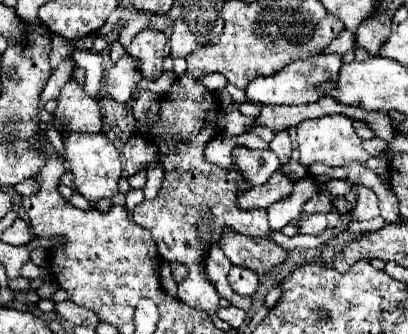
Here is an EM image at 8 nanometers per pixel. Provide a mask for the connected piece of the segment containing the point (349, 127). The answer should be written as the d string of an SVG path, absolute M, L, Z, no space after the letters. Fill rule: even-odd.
M329 115L329 117L301 121L301 125L297 125L297 143L299 143L299 155L301 155L299 161L307 165L315 161L323 161L327 165L365 161L365 149L361 147L361 139L353 129L353 121L343 115Z

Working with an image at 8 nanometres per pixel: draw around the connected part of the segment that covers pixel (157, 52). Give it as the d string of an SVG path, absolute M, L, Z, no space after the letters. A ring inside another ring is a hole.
M143 29L127 47L127 53L137 59L137 71L145 79L157 79L163 73L163 49L167 37L153 29Z

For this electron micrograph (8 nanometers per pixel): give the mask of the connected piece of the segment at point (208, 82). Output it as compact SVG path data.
M212 73L201 77L201 82L211 90L220 91L226 87L227 79L220 73Z

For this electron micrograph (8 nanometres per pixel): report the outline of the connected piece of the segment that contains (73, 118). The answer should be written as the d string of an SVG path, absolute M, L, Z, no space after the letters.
M71 79L57 99L55 113L61 121L67 123L67 131L77 133L95 133L102 129L102 113L99 101L95 101L85 89L83 83Z

